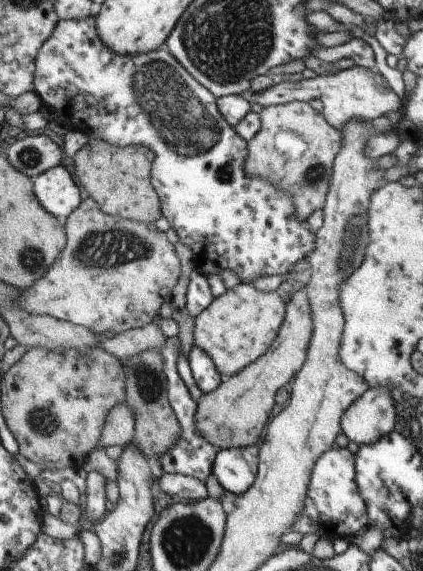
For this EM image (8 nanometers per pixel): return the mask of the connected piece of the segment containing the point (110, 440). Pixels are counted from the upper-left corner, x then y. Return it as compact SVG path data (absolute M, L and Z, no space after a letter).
M126 403L112 408L106 417L106 422L96 447L103 446L107 448L111 445L124 446L129 444L134 438L134 427L132 409Z

